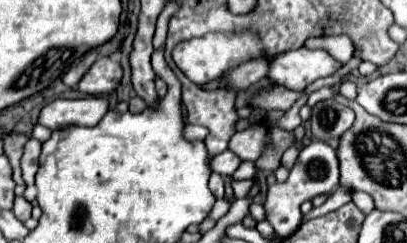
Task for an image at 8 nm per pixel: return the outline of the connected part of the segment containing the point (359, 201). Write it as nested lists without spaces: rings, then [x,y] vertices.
[[[355,191],[355,193],[353,193],[353,203],[355,203],[365,215],[369,215],[369,213],[375,209],[373,199],[371,199],[367,193],[361,193],[361,191]]]

